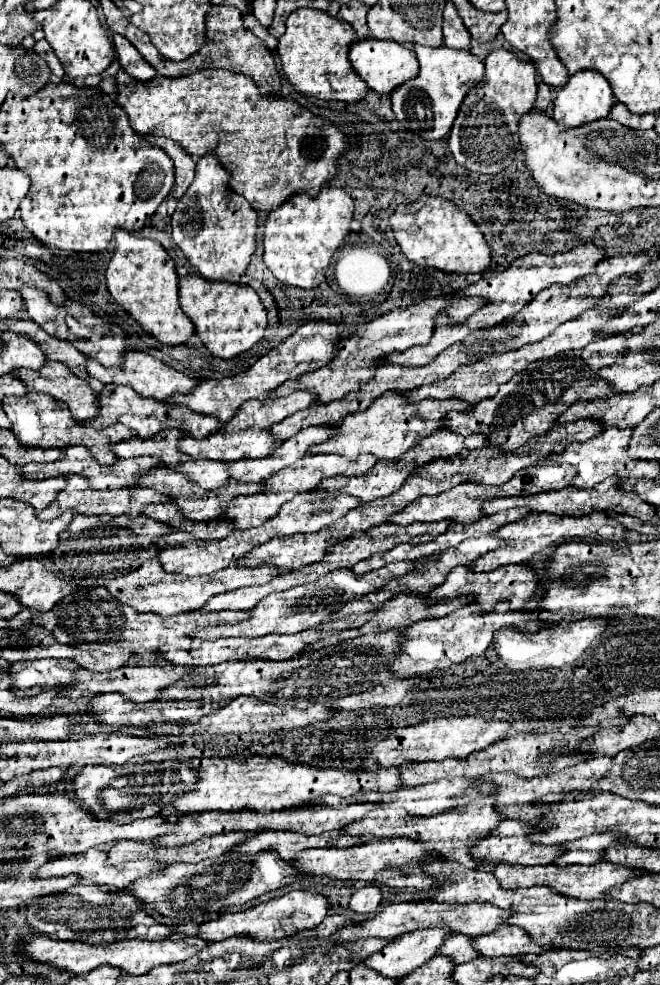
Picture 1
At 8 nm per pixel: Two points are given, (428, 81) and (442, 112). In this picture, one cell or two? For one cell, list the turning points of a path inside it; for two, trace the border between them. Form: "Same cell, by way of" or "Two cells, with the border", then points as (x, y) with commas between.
Same cell, by way of (436, 97)

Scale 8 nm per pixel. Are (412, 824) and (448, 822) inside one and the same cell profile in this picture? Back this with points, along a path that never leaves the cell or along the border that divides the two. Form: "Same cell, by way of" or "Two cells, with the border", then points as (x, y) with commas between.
Same cell, by way of (442, 827)

